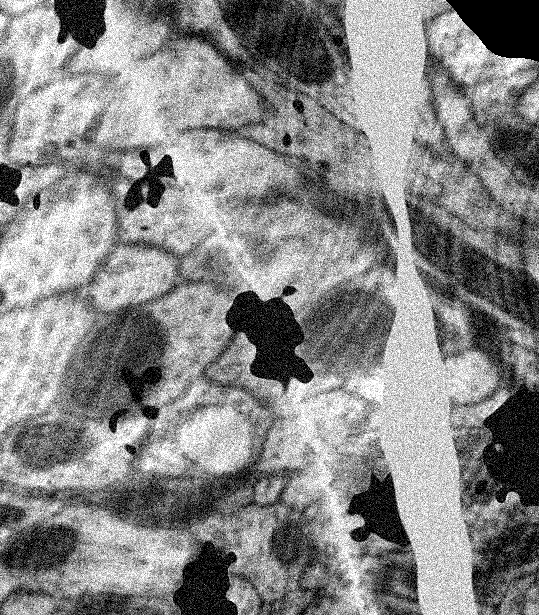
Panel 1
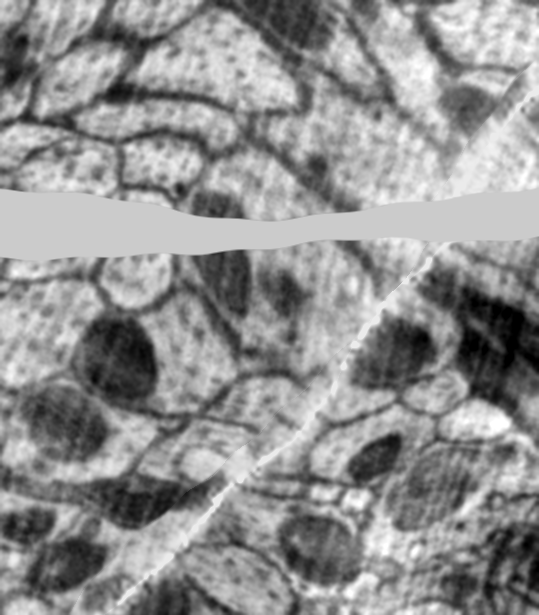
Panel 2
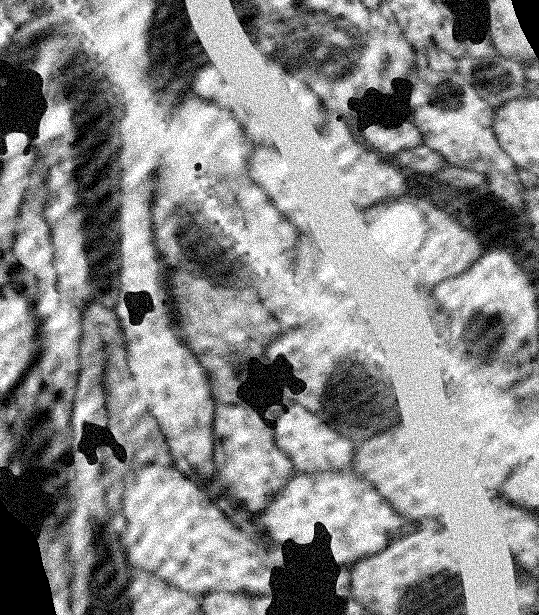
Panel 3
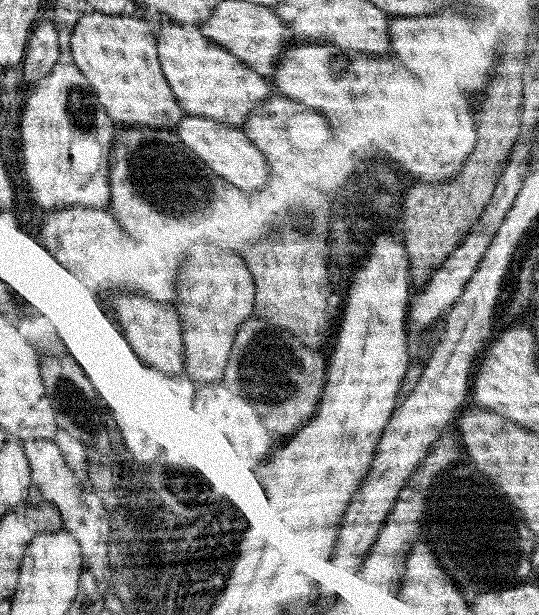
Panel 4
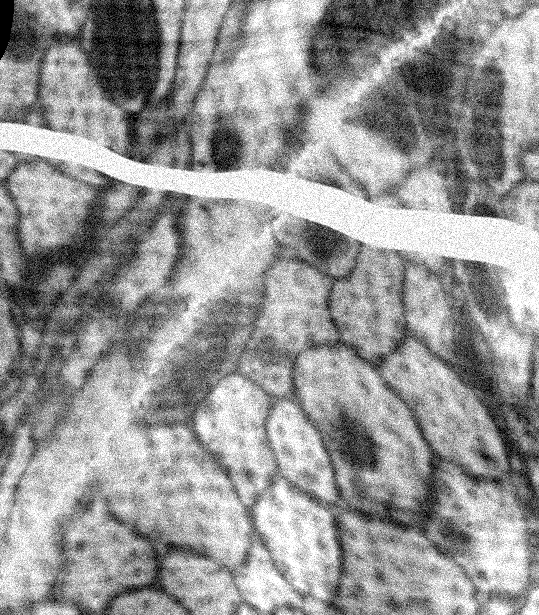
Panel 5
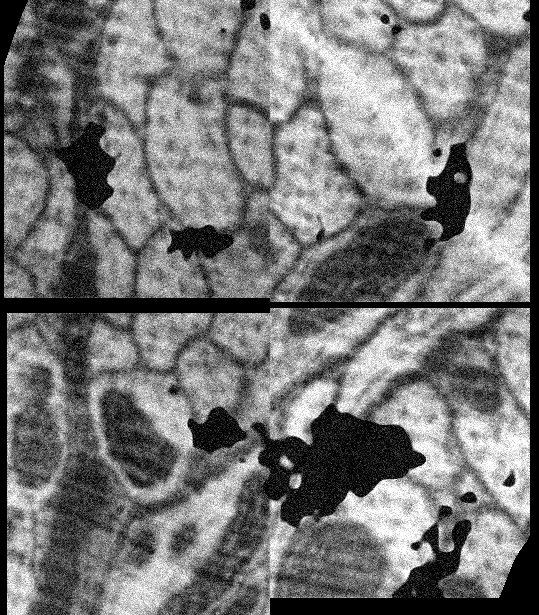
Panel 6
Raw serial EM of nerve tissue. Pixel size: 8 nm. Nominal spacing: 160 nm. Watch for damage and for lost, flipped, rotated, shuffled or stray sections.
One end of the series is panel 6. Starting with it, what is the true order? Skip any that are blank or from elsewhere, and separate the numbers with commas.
6, 5, 4, 3, 1, 2

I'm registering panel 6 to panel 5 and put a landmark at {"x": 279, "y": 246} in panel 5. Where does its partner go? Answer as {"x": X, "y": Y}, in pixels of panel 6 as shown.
{"x": 265, "y": 380}

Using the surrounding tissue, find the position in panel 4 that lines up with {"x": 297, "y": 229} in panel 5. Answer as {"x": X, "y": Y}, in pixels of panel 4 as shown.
{"x": 285, "y": 374}

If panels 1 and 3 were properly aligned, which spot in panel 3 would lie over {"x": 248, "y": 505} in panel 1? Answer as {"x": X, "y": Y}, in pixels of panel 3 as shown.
{"x": 426, "y": 165}

